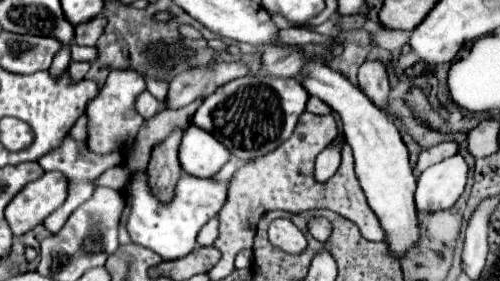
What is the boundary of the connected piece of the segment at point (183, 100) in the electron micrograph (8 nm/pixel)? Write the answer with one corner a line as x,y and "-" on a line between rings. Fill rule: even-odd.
216,64
212,70
210,68
192,68
190,72
182,72
182,76
176,76
170,82
168,88
168,98
166,104
170,110
184,108
190,104
196,96
208,96
212,94
218,86
246,76
248,70
244,64

